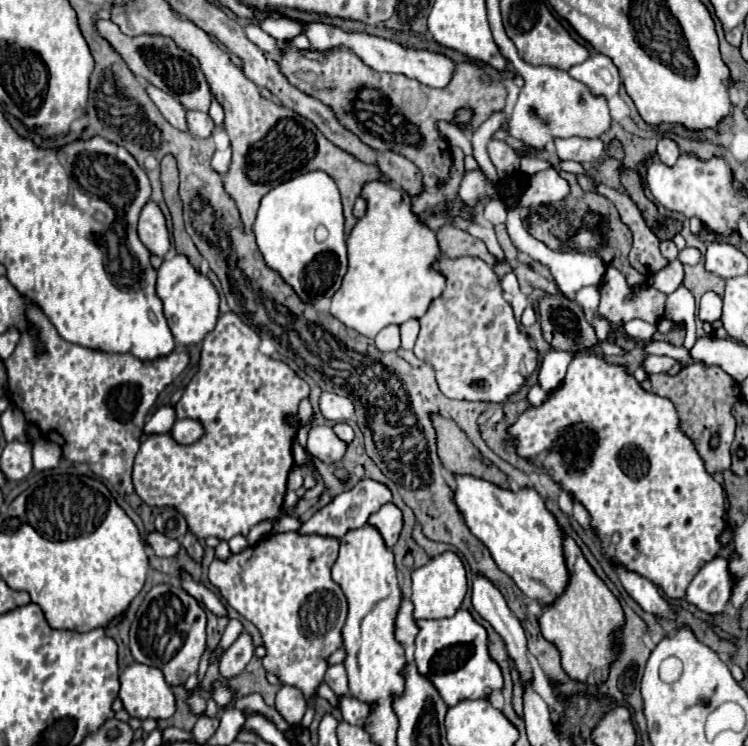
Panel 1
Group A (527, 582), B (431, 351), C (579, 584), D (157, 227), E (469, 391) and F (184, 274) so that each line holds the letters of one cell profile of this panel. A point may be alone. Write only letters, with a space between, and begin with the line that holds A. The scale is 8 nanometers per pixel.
A
B E
C
D
F

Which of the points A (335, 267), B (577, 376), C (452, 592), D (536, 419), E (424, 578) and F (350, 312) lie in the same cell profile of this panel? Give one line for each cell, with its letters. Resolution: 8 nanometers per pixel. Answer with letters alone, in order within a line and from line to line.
A
B D
C E
F

